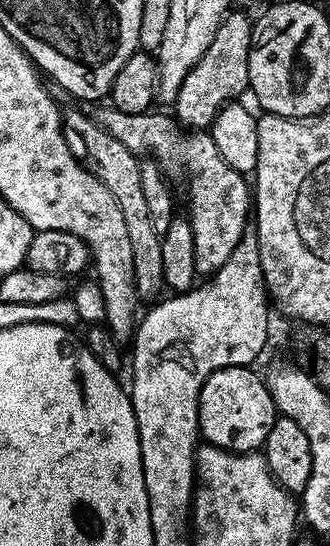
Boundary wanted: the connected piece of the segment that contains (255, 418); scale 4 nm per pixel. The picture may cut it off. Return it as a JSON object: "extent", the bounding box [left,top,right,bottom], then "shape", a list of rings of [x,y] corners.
{"extent":[198,366,276,454],"shape":[[[229,366],[212,372],[212,376],[204,380],[204,388],[200,388],[198,429],[209,445],[232,450],[235,454],[258,452],[265,447],[276,407],[263,375],[252,371],[250,366]]]}

